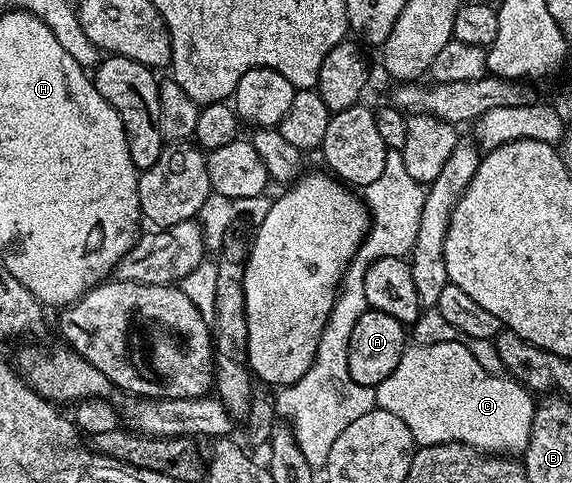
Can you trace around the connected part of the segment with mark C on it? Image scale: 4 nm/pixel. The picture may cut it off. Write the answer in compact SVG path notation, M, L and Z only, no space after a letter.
M445 341L444 344L407 346L396 369L392 369L392 373L388 373L388 377L384 377L384 381L380 381L374 391L377 410L396 413L396 417L400 417L404 425L408 425L418 447L465 443L466 446L473 447L475 452L493 453L502 457L521 456L530 443L536 406L535 400L530 400L531 392L513 377L486 372L465 343Z

